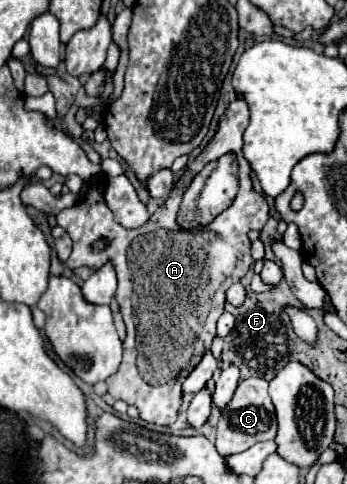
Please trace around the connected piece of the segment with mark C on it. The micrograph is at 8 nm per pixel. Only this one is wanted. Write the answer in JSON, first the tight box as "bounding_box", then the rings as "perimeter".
{"bounding_box":[215,377,277,457],"perimeter":[[[253,377],[245,379],[237,385],[237,391],[231,399],[231,403],[221,411],[221,419],[217,425],[217,441],[215,447],[217,451],[227,457],[235,455],[241,451],[247,451],[259,441],[271,441],[277,435],[277,419],[275,419],[275,409],[271,403],[271,397],[267,395],[267,381]]]}

